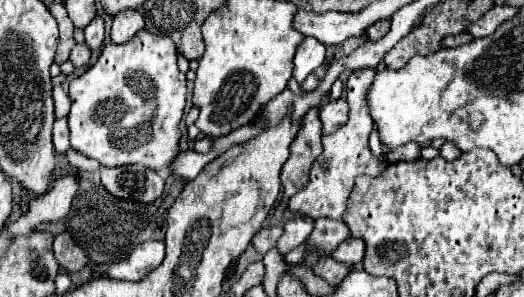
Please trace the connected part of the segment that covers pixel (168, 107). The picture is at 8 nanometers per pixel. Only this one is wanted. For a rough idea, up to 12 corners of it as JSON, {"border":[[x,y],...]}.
{"border":[[141,29],[69,83],[69,141],[105,167],[179,155],[185,73]]}

